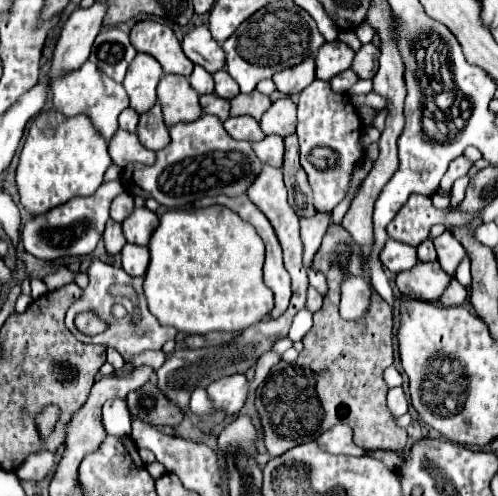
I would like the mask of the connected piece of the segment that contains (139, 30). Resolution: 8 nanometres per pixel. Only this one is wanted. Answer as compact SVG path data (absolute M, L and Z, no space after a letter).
M140 20L132 26L130 40L138 52L152 54L160 62L164 72L182 76L192 74L194 64L184 56L172 28L158 24L154 20Z

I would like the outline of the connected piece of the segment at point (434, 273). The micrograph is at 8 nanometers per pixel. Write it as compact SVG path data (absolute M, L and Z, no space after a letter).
M434 260L434 262L418 262L412 270L400 272L396 276L396 286L408 298L436 302L444 292L444 288L450 284L450 280L452 278Z

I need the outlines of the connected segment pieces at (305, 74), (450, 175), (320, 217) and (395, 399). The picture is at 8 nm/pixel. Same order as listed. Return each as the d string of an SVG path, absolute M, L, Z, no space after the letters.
M306 58L306 62L274 74L272 80L274 80L278 92L282 92L286 96L292 96L292 94L302 92L308 84L312 84L314 78L316 78L316 74L314 74L314 58Z
M460 156L460 158L452 160L450 166L448 166L448 172L444 174L444 178L442 178L442 182L440 182L440 186L442 186L444 190L450 190L452 184L454 184L454 180L456 180L456 178L462 178L464 174L468 174L470 168L472 168L472 162L470 162L466 156Z
M316 212L312 218L300 220L300 234L302 234L302 244L304 244L306 266L312 262L312 256L316 254L328 226L330 226L330 212Z
M390 388L390 392L388 392L388 406L390 406L390 412L396 418L408 412L408 402L406 402L406 396L404 396L402 388Z

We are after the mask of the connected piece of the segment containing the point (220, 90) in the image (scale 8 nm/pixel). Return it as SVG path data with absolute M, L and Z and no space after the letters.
M218 70L216 74L214 74L214 82L216 82L216 94L220 96L220 98L226 98L226 100L230 100L230 98L234 98L240 90L238 90L238 84L230 78L230 74L226 72L226 70Z

